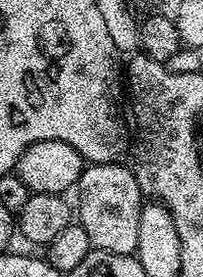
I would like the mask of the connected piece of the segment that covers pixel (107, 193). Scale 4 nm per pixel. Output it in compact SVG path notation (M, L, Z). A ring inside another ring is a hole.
M89 164L85 168L78 182L78 194L80 193L78 224L86 231L93 249L132 255L138 247L138 219L142 194L136 182L135 172L125 165Z

